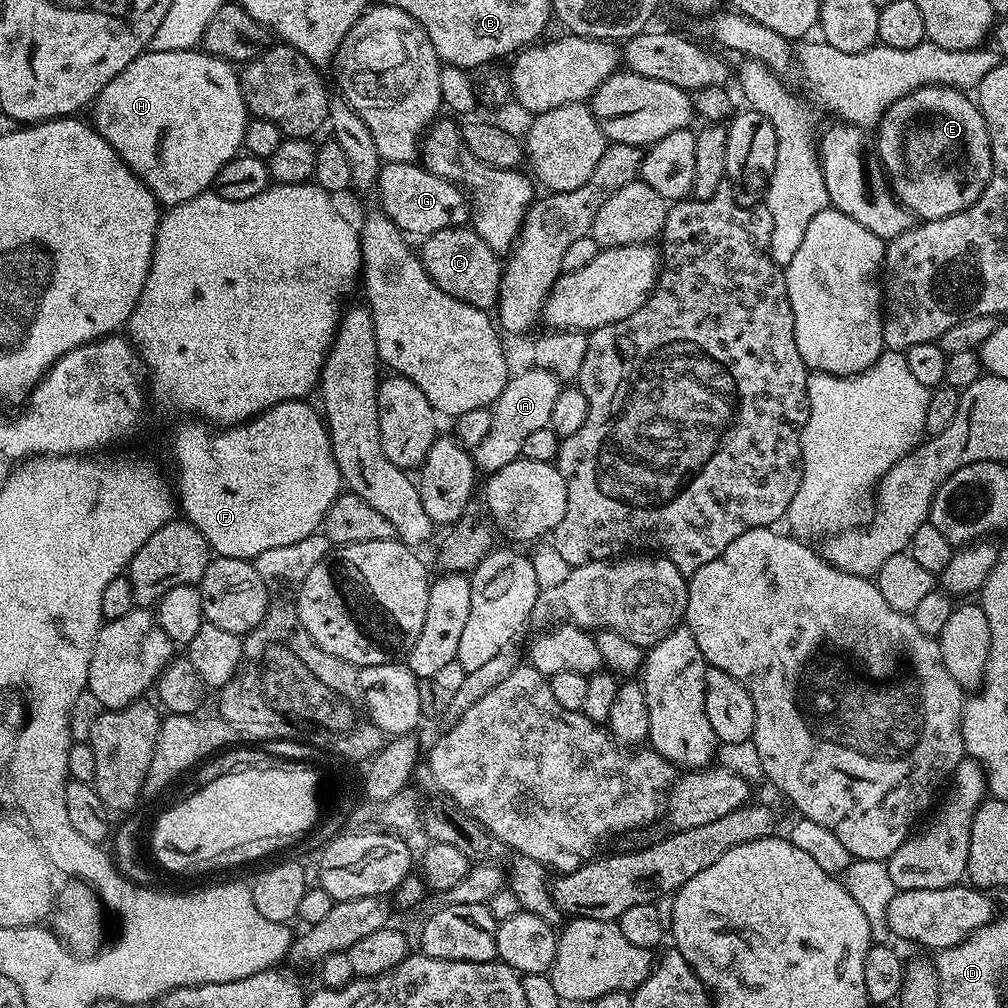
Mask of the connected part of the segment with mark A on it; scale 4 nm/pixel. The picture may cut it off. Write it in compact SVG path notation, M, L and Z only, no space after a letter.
M528 366L525 372L511 377L502 394L492 405L492 421L486 438L476 448L471 449L472 459L481 473L491 474L502 470L510 462L521 459L520 451L533 430L542 430L550 425L550 413L558 398L562 381L545 368Z

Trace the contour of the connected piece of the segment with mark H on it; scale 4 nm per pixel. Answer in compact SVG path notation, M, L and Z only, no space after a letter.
M193 49L141 52L126 70L106 82L91 105L91 112L90 123L97 134L110 142L122 162L126 162L128 169L164 206L190 202L190 198L202 195L215 185L218 170L241 155L250 119L242 98L239 71L222 56Z

